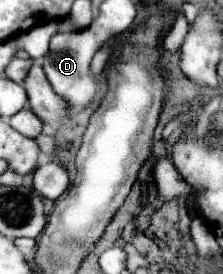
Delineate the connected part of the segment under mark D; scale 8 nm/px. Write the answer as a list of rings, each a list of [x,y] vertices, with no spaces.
[[[56,33],[50,41],[50,51],[42,59],[42,69],[46,71],[46,77],[50,79],[50,85],[58,95],[66,97],[72,109],[82,109],[86,107],[94,93],[96,93],[96,79],[90,75],[90,61],[96,55],[98,47],[104,47],[104,43],[98,41],[96,35],[64,35]]]

